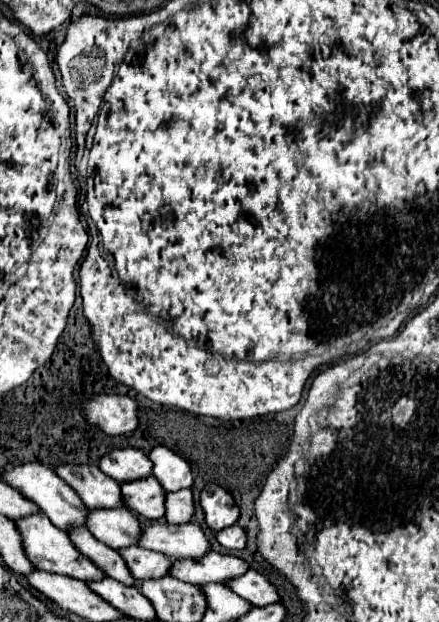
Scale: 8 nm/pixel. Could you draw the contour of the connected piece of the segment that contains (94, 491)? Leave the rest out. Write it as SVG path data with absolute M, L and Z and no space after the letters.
M62 463L54 465L52 471L58 473L58 477L68 485L72 485L88 509L110 509L124 505L120 485L112 477L104 475L96 465Z

